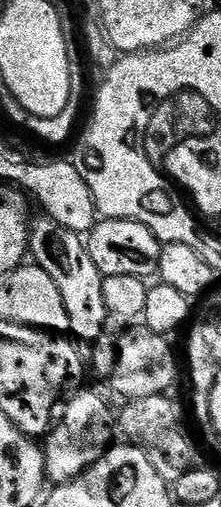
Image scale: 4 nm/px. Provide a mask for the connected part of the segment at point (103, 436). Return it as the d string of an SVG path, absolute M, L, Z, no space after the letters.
M83 389L76 391L81 391L81 393L73 392L67 398L68 406L66 406L66 401L63 406L64 414L62 414L62 409L50 436L47 438L48 445L46 441L46 477L49 482L56 485L65 485L68 481L84 474L114 441L112 438L114 409L112 413L107 399L102 394L95 393L92 389Z

